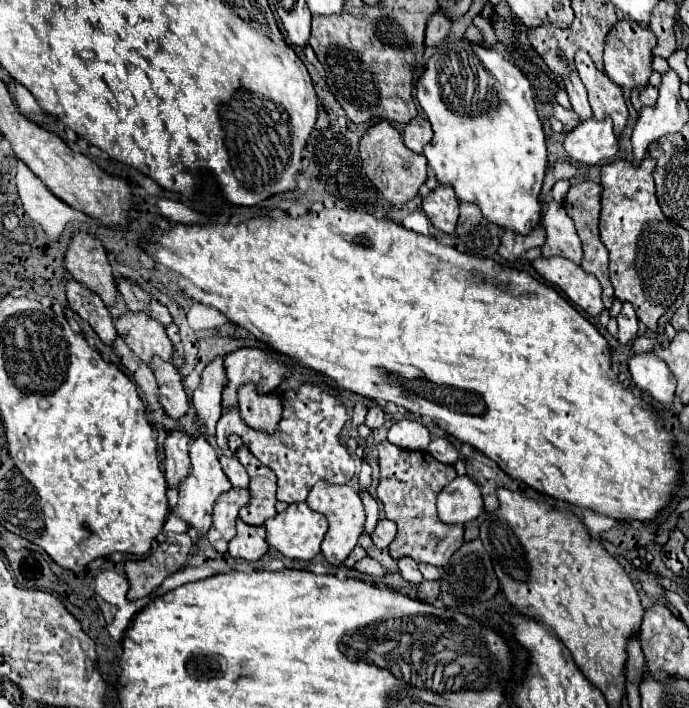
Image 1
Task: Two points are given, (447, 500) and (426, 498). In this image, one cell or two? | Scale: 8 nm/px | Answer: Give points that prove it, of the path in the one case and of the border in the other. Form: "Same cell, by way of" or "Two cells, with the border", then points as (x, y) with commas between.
Two cells, with the border (457, 476), (450, 484), (444, 486), (440, 494), (438, 494), (437, 513), (441, 523), (465, 525)

